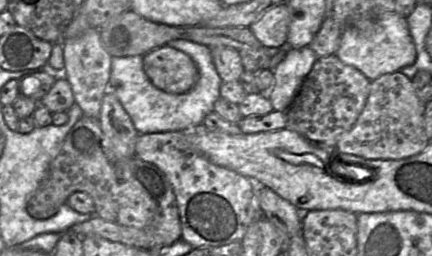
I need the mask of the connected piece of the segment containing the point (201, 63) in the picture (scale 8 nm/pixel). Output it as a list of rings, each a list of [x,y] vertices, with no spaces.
[[[175,39],[166,45],[180,50],[191,57],[198,68],[199,79],[195,86],[184,94],[170,94],[156,88],[143,69],[143,56],[114,57],[111,61],[111,75],[109,79],[109,90],[111,90],[120,101],[125,111],[130,116],[134,127],[139,134],[151,134],[170,131],[184,131],[203,123],[205,117],[214,112],[214,104],[220,98],[220,87],[222,80],[215,68],[211,49],[206,45],[202,45],[186,39]]]

